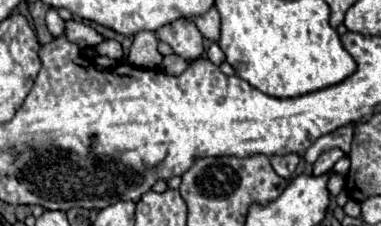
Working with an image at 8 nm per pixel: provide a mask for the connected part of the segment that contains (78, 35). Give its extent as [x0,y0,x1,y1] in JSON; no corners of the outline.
[64,20,104,48]

